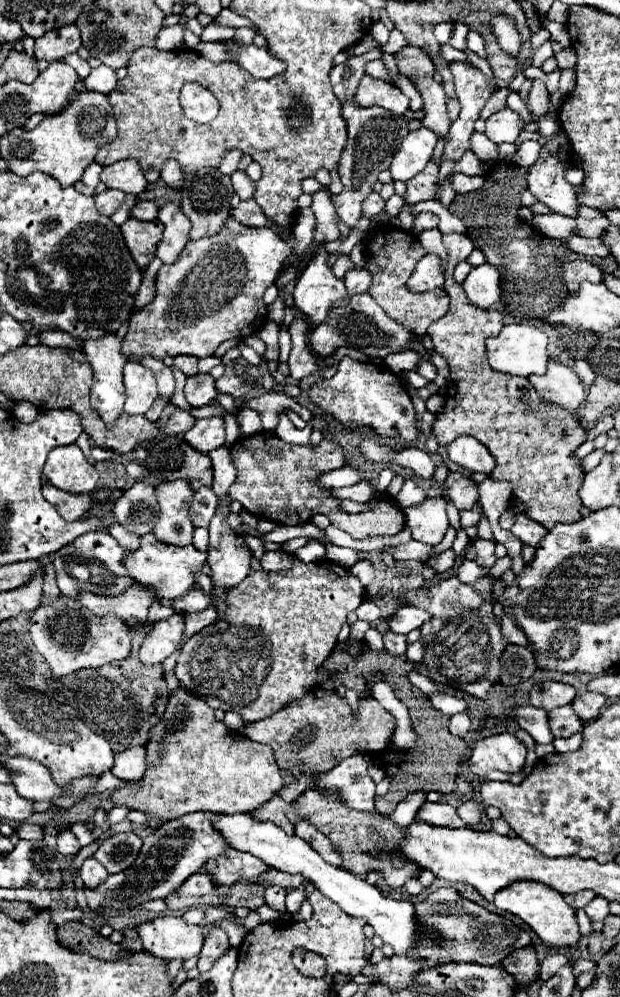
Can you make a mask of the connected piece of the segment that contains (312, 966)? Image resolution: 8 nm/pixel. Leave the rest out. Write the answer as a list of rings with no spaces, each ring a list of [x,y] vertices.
[[[295,949],[293,951],[293,965],[309,977],[325,977],[327,975],[327,967],[325,967],[325,959],[319,957],[317,953],[305,951],[305,949]]]

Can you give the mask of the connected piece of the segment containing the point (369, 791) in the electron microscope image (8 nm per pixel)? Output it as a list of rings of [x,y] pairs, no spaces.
[[[367,755],[341,761],[325,773],[313,773],[315,789],[323,795],[337,795],[347,809],[375,813],[375,781],[367,775]]]

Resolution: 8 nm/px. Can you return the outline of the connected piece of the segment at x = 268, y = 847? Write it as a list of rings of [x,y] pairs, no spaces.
[[[221,815],[217,819],[217,829],[223,831],[223,837],[239,851],[247,851],[259,859],[263,859],[269,867],[287,873],[299,873],[307,881],[311,881],[325,897],[335,901],[347,915],[359,917],[367,921],[375,933],[383,939],[383,943],[391,945],[397,955],[407,955],[415,947],[423,945],[427,939],[427,929],[419,927],[419,919],[415,915],[415,905],[409,901],[395,901],[385,897],[377,887],[369,885],[363,877],[353,875],[347,869],[327,865],[313,847],[297,835],[287,835],[283,829],[269,821],[253,821],[249,815]]]

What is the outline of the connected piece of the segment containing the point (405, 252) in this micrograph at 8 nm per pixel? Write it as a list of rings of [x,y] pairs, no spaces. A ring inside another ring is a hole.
[[[383,225],[381,231],[377,229],[371,235],[369,247],[367,247],[367,263],[365,267],[375,273],[375,285],[371,285],[369,293],[373,293],[375,301],[385,309],[385,313],[395,319],[399,325],[405,325],[413,335],[423,337],[427,333],[427,327],[441,319],[449,309],[449,295],[445,291],[427,291],[427,293],[411,293],[405,285],[405,281],[413,273],[413,265],[425,255],[425,249],[421,243],[407,231],[395,229],[391,225]]]

